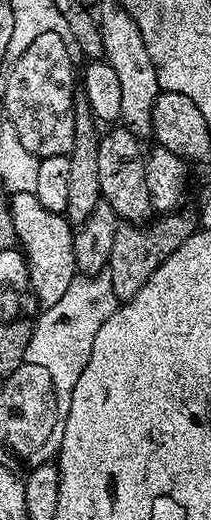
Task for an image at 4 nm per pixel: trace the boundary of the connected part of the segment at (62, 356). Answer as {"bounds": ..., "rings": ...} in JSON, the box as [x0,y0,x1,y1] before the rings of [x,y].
{"bounds":[23,271,120,418],"rings":[[[100,271],[94,274],[95,281],[95,317],[43,317],[31,325],[31,337],[23,352],[26,363],[37,363],[37,367],[45,367],[53,379],[57,418],[69,415],[69,403],[73,399],[73,387],[77,387],[77,379],[81,379],[81,371],[85,371],[85,363],[89,363],[93,351],[93,339],[97,331],[101,331],[101,323],[113,315],[120,304],[119,296],[113,291],[113,279],[110,272]]]}

